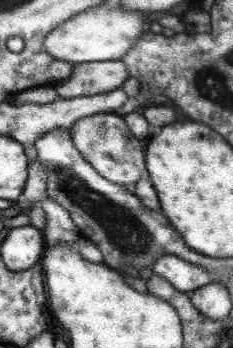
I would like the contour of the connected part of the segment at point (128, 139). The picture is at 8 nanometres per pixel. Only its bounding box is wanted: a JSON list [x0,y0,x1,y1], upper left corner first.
[68,113,145,190]

